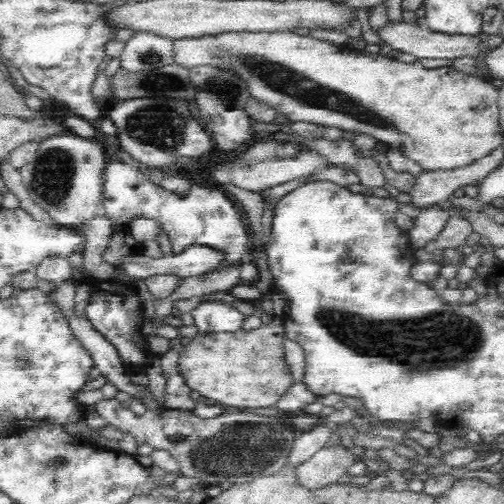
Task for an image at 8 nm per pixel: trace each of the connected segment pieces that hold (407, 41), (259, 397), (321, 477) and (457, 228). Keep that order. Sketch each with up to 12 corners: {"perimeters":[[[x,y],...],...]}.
{"perimeters":[[[404,21],[370,28],[396,52],[452,60],[485,51],[481,37]],[[282,322],[196,336],[176,373],[225,410],[292,385]],[[327,444],[297,467],[309,490],[338,483],[357,448]],[[458,215],[426,241],[428,252],[456,249],[474,230]]]}

